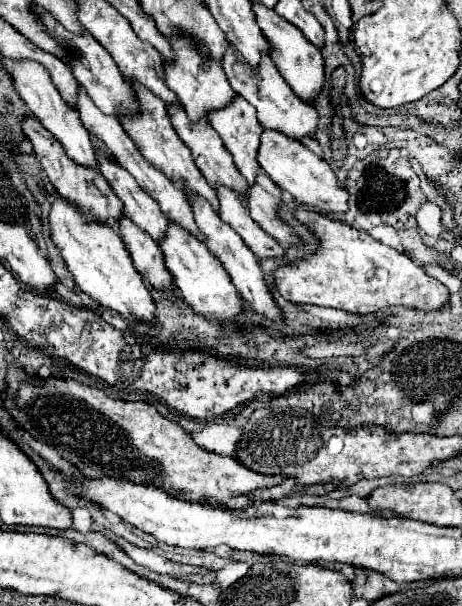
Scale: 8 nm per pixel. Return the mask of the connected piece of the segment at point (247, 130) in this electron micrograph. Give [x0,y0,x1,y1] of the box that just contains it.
[209,97,263,185]

